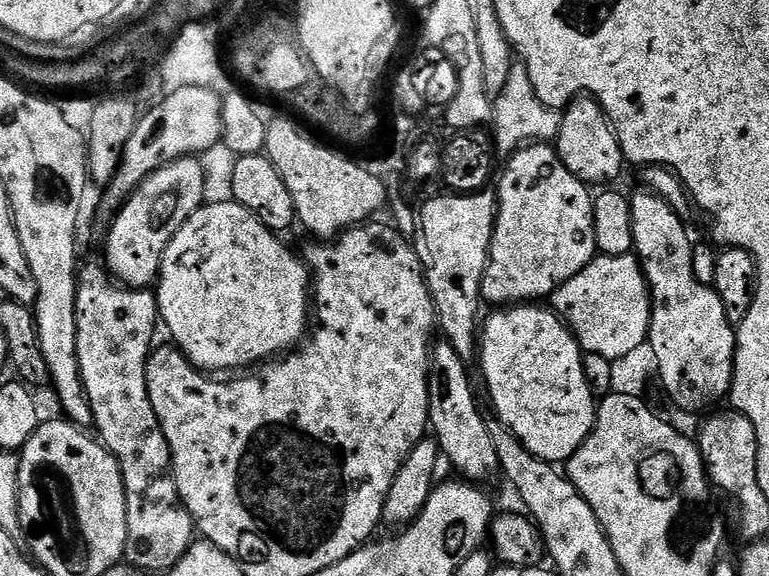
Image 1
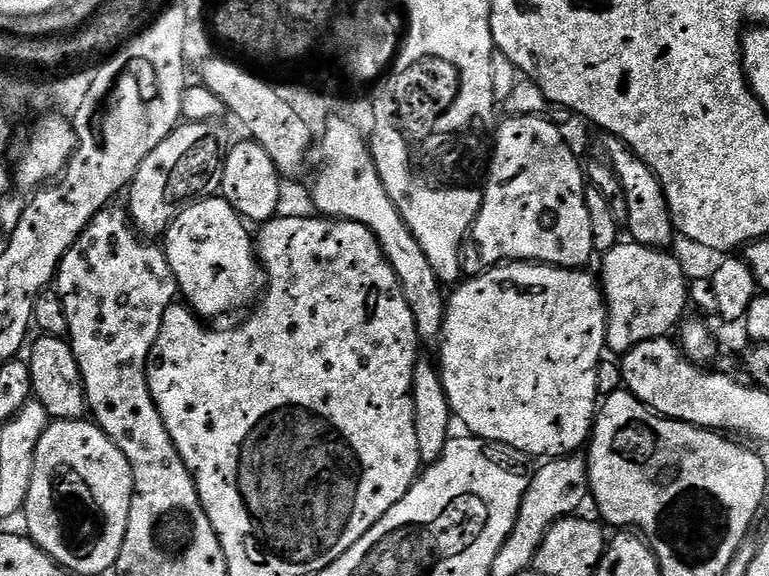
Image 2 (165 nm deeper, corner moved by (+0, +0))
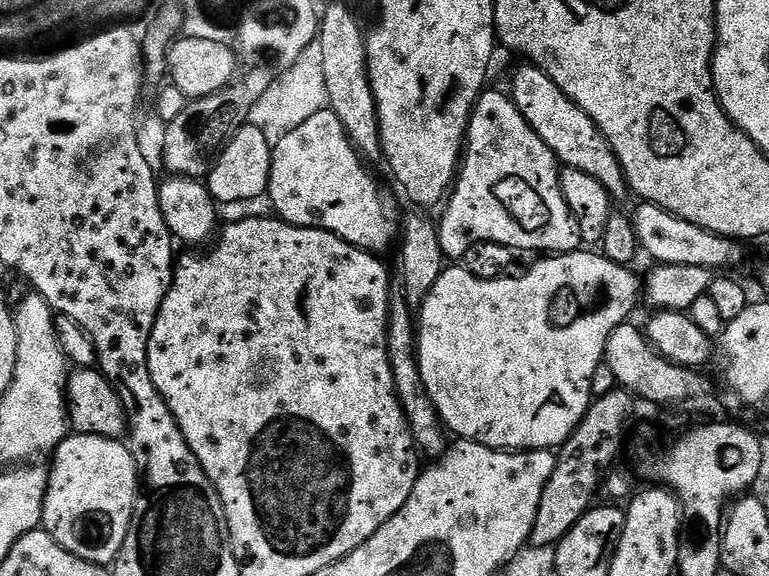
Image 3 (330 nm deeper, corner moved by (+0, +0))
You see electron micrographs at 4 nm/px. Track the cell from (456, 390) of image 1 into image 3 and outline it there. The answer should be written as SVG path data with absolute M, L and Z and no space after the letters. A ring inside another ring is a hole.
M321 110L297 129L288 134L272 150L270 182L266 193L276 207L275 215L288 224L298 224L301 228L321 228L332 232L338 238L350 242L355 248L373 254L385 254L393 251L402 232L402 224L396 220L396 208L384 197L380 184L368 173L369 165L365 163L354 145L348 141L338 114L331 110Z

